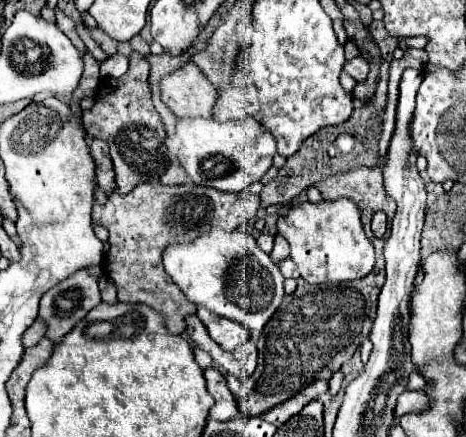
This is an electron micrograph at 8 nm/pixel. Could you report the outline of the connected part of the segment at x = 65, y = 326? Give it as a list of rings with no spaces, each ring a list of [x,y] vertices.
[[[84,269],[76,271],[74,275],[70,275],[68,279],[60,281],[58,285],[54,285],[50,291],[46,291],[40,299],[40,311],[38,311],[38,319],[46,325],[46,337],[58,345],[60,339],[74,329],[74,325],[78,325],[90,309],[94,309],[100,303],[100,291],[98,291],[98,281],[94,277],[90,277]]]

